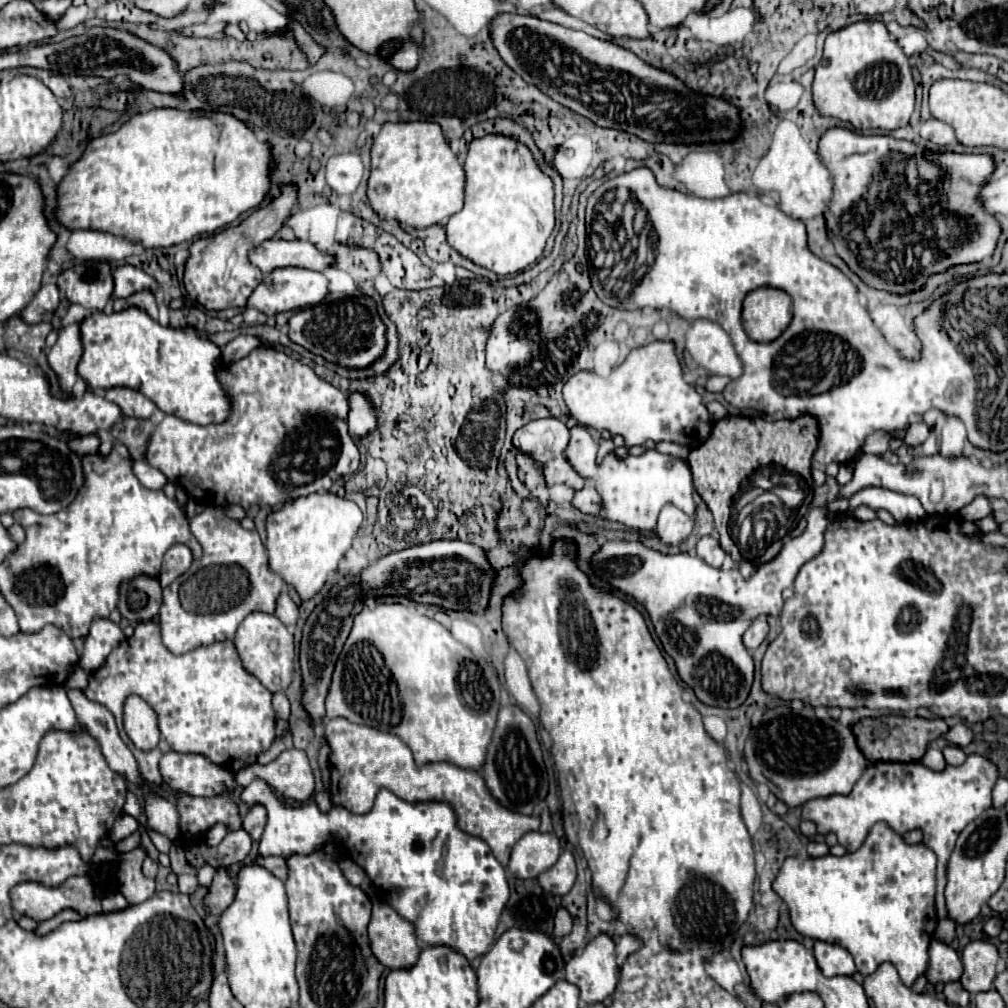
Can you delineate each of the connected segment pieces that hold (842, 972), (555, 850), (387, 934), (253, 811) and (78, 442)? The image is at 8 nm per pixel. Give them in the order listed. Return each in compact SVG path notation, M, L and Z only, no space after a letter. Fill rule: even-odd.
M815 940L815 960L825 976L851 976L855 972L853 956L837 944Z
M527 832L513 848L509 870L517 874L517 878L537 878L541 872L551 868L561 854L559 838L555 834L543 832Z
M373 902L373 914L369 922L369 946L375 958L391 968L409 968L417 962L419 942L413 926L399 918L385 902Z
M253 804L249 812L243 816L243 828L251 834L253 840L261 838L265 824L267 824L267 810L263 804Z
M79 436L79 438L69 440L69 448L71 448L77 456L97 454L97 448L99 448L99 438L97 438L97 436Z

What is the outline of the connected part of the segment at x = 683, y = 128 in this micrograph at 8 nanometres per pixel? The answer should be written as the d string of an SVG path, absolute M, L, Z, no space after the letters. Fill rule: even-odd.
M501 12L491 20L491 40L503 62L519 74L525 82L537 86L555 102L571 108L573 112L589 118L597 126L625 130L645 142L653 144L717 144L733 142L743 132L741 110L725 98L693 92L681 78L669 70L649 66L631 50L613 42L599 40L581 30L565 28L561 24L541 20L531 14Z

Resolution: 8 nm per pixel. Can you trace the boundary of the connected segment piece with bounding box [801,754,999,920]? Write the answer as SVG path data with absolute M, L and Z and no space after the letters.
M969 754L961 766L945 766L941 772L933 772L921 762L873 762L867 766L853 792L843 798L817 798L803 804L801 816L813 820L821 834L835 832L839 844L847 852L855 852L869 828L875 822L887 822L895 832L905 834L907 830L921 828L923 844L937 854L937 916L939 920L947 918L943 888L945 888L945 870L949 856L953 852L959 830L973 822L987 806L991 806L993 786L999 778L997 766L981 756Z

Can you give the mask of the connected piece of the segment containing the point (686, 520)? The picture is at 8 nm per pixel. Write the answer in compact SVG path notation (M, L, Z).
M663 506L657 522L657 534L665 544L679 544L685 540L693 530L693 518L679 510L677 506Z

